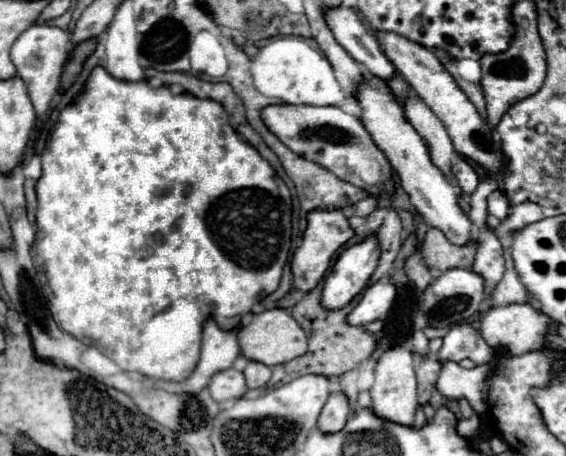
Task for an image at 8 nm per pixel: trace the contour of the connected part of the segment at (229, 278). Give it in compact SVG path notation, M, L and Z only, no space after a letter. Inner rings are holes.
M95 67L79 95L59 113L53 125L47 147L41 153L43 173L35 183L37 193L37 235L33 243L33 263L37 265L37 275L47 293L47 305L53 313L57 325L65 325L65 331L79 341L97 347L103 355L113 359L123 371L141 373L151 379L181 381L185 379L199 361L197 341L201 341L203 321L213 313L221 329L231 331L239 325L243 313L251 311L257 295L269 295L279 287L281 271L289 255L291 237L291 195L287 185L281 185L275 169L265 161L253 145L245 143L235 129L229 125L229 117L221 103L213 99L199 99L189 93L173 95L169 87L153 89L143 81L119 81L111 77L103 67ZM169 239L181 239L183 253L169 253Z

